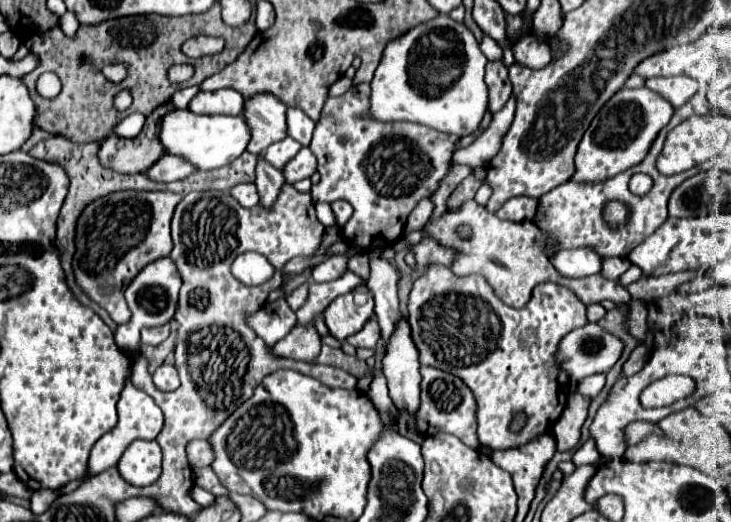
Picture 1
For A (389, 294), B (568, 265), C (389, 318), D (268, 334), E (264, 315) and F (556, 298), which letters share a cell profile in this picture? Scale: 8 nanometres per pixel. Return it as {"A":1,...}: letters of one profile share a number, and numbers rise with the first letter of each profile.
{"A":1,"B":2,"C":1,"D":3,"E":3,"F":4}

